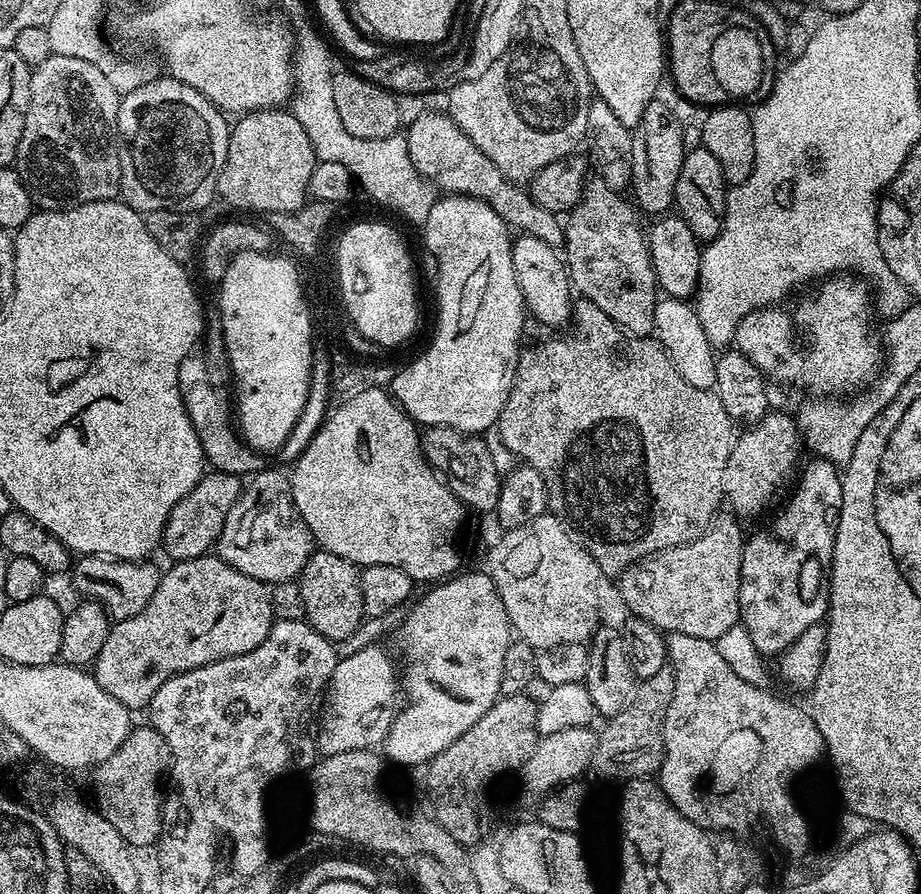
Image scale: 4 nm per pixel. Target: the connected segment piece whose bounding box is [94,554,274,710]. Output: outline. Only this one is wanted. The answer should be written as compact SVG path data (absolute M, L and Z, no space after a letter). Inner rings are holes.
M219 555L177 560L171 567L161 575L154 598L138 614L117 620L109 627L106 642L94 662L94 675L102 689L129 710L147 709L158 686L171 676L254 650L270 634L274 623L269 585L234 570Z

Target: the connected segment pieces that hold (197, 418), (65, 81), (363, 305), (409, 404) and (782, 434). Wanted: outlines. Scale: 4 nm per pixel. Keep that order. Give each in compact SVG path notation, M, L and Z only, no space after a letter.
M215 303L203 305L204 331L202 333L202 348L208 351L208 365L204 368L204 376L208 380L188 380L182 384L184 405L188 411L190 422L198 434L198 442L204 451L204 459L215 471L229 472L241 478L255 474L265 467L265 457L259 451L253 450L238 435L237 429L228 421L228 416L220 412L220 395L224 392L224 380L218 373L226 368L226 353L224 350L224 327L220 317L220 309Z
M51 54L32 68L30 106L14 167L40 210L115 200L120 196L116 119L121 93L96 65Z
M352 224L340 236L334 259L344 270L344 308L352 325L381 349L396 348L416 332L420 304L416 301L416 276L404 240L388 224Z
M444 194L437 199L436 204L430 210L430 214L424 220L422 225L422 231L424 231L424 244L428 247L428 252L430 255L436 259L436 304L440 307L440 317L436 320L436 333L432 336L432 341L428 344L428 349L425 350L424 353L421 354L417 360L412 360L408 365L401 367L399 371L397 371L396 377L393 378L390 385L391 395L394 397L397 404L400 405L401 408L404 409L405 412L408 413L409 416L412 417L413 420L416 421L417 425L420 426L439 426L441 428L457 428L459 432L466 432L469 434L483 434L489 429L493 427L499 421L500 415L502 414L502 406L506 406L506 398L510 394L510 390L512 389L512 383L514 382L514 374L516 373L516 359L520 357L520 353L522 351L522 343L520 344L520 339L524 336L524 318L526 319L526 309L524 305L524 300L522 296L522 290L519 289L518 278L515 277L514 270L514 262L512 261L512 247L510 236L510 229L507 224L505 224L504 220L498 214L494 214L494 210L491 206L486 203L484 200L477 200L474 196L462 196L459 194Z
M776 410L755 425L751 425L733 443L730 458L723 472L725 501L731 511L740 518L762 513L775 498L780 488L789 480L802 449L802 433L799 423Z

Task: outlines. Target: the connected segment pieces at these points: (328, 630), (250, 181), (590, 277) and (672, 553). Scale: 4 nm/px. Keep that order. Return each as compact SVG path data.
M323 550L313 551L312 557L301 570L298 583L302 602L304 603L303 619L318 634L333 642L348 640L366 620L362 606L362 586L360 585L361 569L346 558L338 558L338 554L330 554Z
M283 107L262 108L258 112L241 115L237 124L231 125L228 134L228 153L224 169L220 172L220 181L216 187L219 199L225 200L232 208L249 208L252 212L293 212L302 207L309 199L308 187L310 174L317 166L316 151L302 130L302 122L290 110Z
M596 182L593 188L592 185L585 187L584 195L566 216L562 260L567 267L571 287L583 299L594 302L594 306L598 306L602 314L611 318L628 335L648 338L654 332L658 285L652 269L652 259L648 256L648 246L645 233L642 231L642 224L640 228L639 222L636 221L637 209L633 201L627 195L625 196L603 182Z
M721 510L712 525L698 539L679 544L666 552L653 552L641 560L623 568L618 574L620 596L631 615L650 622L661 632L690 634L690 638L702 638L715 642L731 627L740 624L740 575L746 532L740 529L741 521L731 511Z

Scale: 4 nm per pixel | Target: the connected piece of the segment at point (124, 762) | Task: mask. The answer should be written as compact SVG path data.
M136 726L118 750L95 769L95 807L130 846L157 843L160 836L160 803L166 800L166 794L161 789L161 775L171 767L172 751L166 738L162 738L154 727Z

